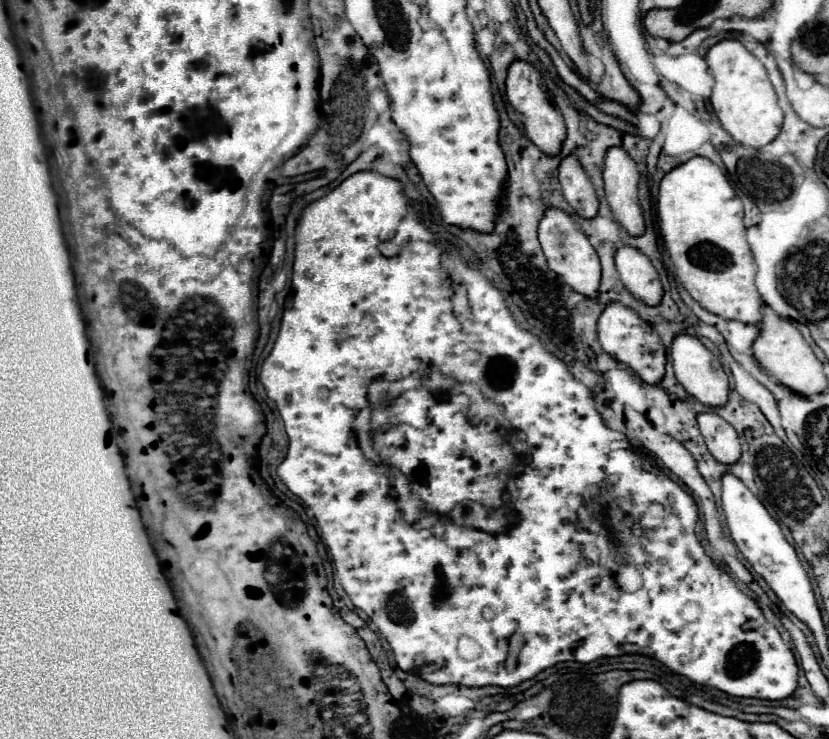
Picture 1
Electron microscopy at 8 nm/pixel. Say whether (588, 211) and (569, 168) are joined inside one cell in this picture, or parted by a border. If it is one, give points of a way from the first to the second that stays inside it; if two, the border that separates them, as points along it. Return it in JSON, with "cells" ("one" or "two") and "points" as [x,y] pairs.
{"cells":"one","points":[[590,201]]}

